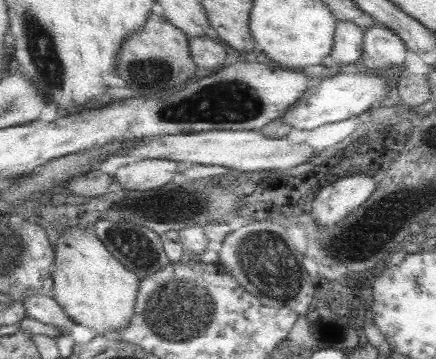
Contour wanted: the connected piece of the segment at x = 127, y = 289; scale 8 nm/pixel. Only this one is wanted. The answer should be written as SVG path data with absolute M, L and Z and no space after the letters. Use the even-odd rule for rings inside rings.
M70 229L62 233L56 247L54 269L54 297L76 325L94 331L98 337L118 333L136 317L136 303L140 299L140 277L122 265L98 237L86 229Z

